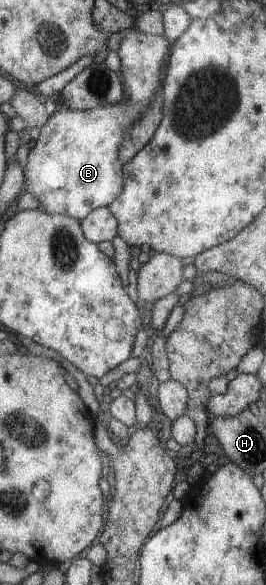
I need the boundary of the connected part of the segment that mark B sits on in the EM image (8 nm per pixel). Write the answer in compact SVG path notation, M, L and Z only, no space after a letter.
M125 32L121 39L117 39L115 48L120 60L120 74L123 91L121 100L102 107L89 110L59 109L55 111L39 128L39 137L35 139L33 147L29 149L22 175L25 190L37 199L37 209L47 214L65 215L77 221L84 220L93 209L105 206L116 200L123 187L123 178L120 168L122 164L117 159L117 149L124 136L124 129L138 118L146 106L156 96L156 90L162 85L163 70L160 66L164 59L169 59L167 39L162 36L145 34L142 32Z

